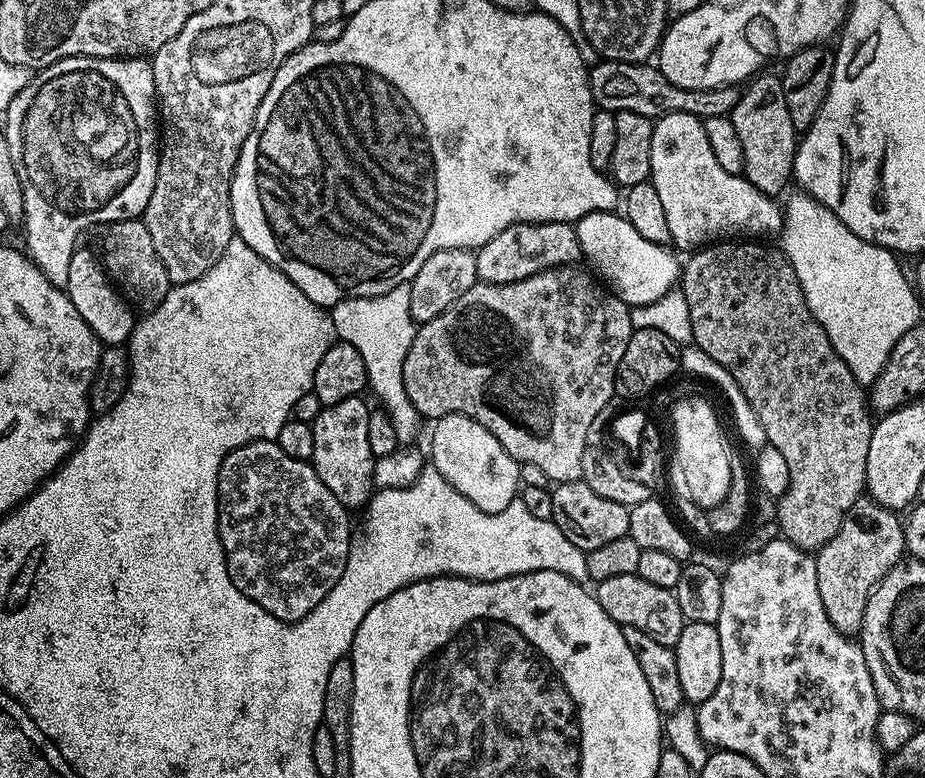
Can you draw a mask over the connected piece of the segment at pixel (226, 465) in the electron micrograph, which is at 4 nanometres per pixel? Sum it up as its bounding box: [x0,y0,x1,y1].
[218,440,354,624]

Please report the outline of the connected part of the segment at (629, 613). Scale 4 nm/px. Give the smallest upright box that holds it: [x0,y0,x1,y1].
[595,574,686,649]

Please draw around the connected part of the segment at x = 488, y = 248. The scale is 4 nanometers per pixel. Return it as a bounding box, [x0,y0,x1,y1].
[475,222,581,284]

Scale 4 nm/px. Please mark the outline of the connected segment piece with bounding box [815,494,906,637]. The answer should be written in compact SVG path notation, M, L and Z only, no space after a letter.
M861 494L854 506L850 506L838 534L815 553L818 594L822 594L826 618L830 618L844 636L855 637L859 633L870 594L905 555L904 526L901 517L896 516L899 515L893 509Z

